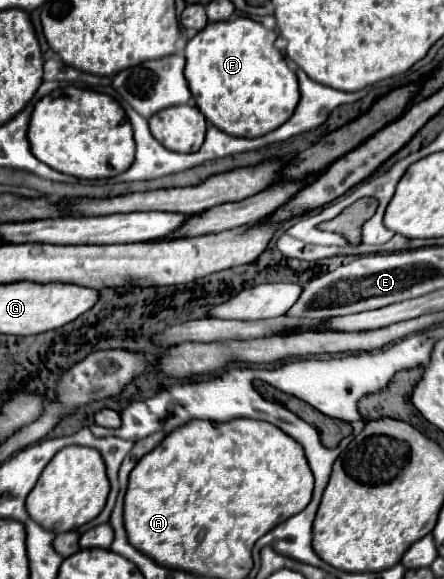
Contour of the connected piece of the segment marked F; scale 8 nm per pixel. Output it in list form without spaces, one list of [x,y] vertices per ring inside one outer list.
[[[247,17],[207,23],[203,31],[189,39],[185,47],[185,79],[197,107],[211,125],[217,125],[221,131],[235,137],[263,137],[265,133],[281,127],[293,115],[299,103],[299,85],[295,73],[287,67],[285,57],[275,49],[275,39],[275,31],[265,29],[261,23]]]

